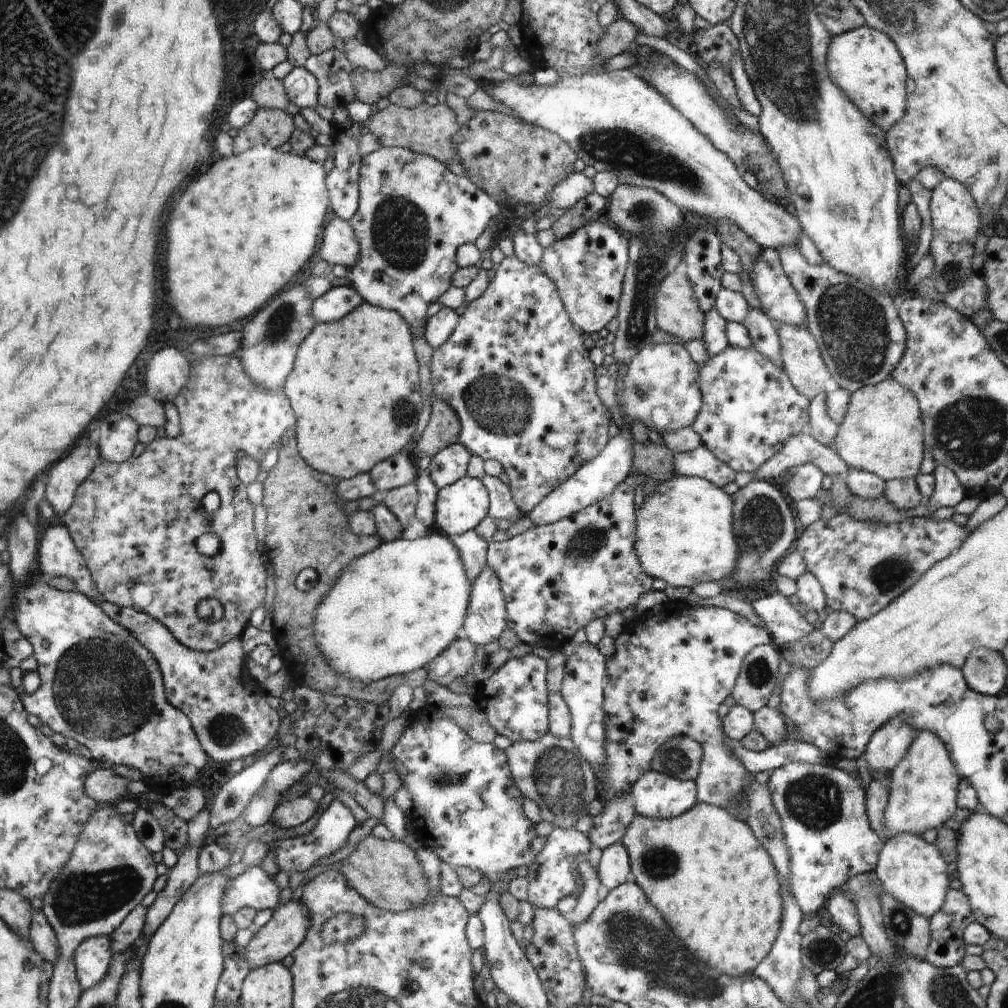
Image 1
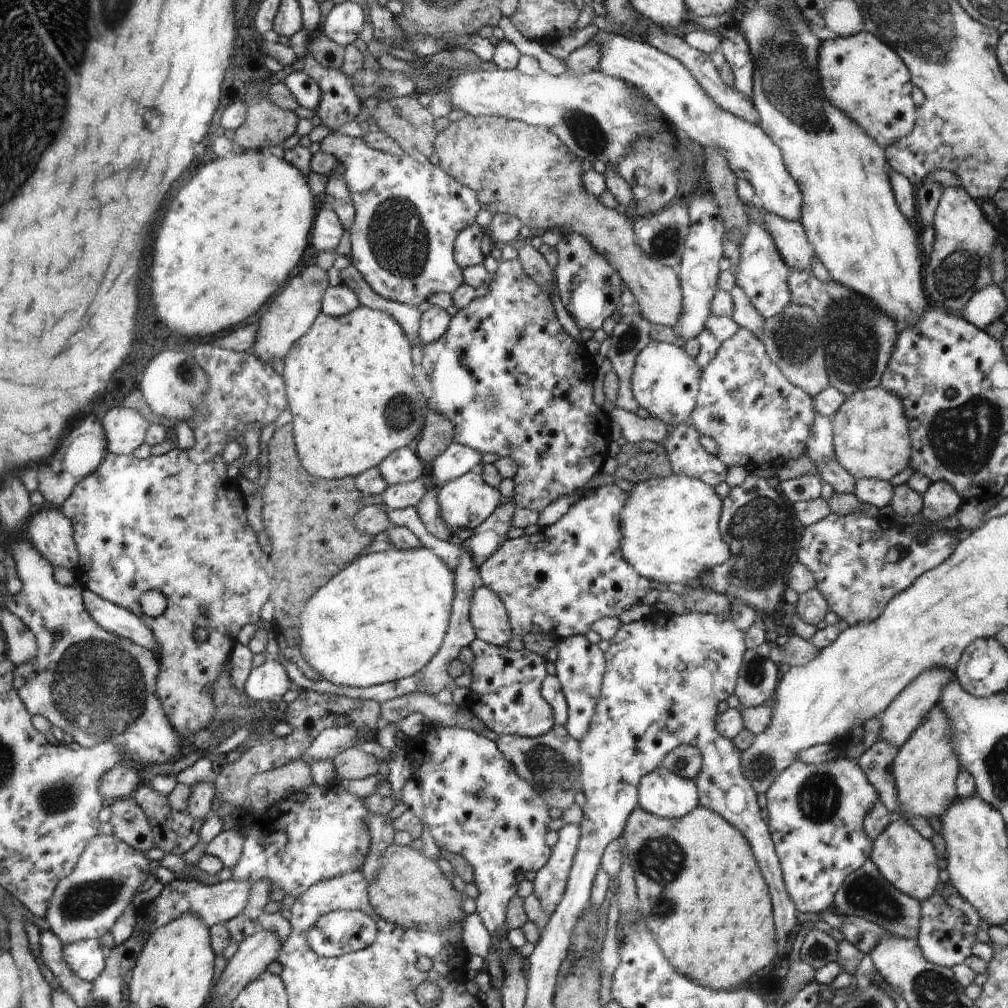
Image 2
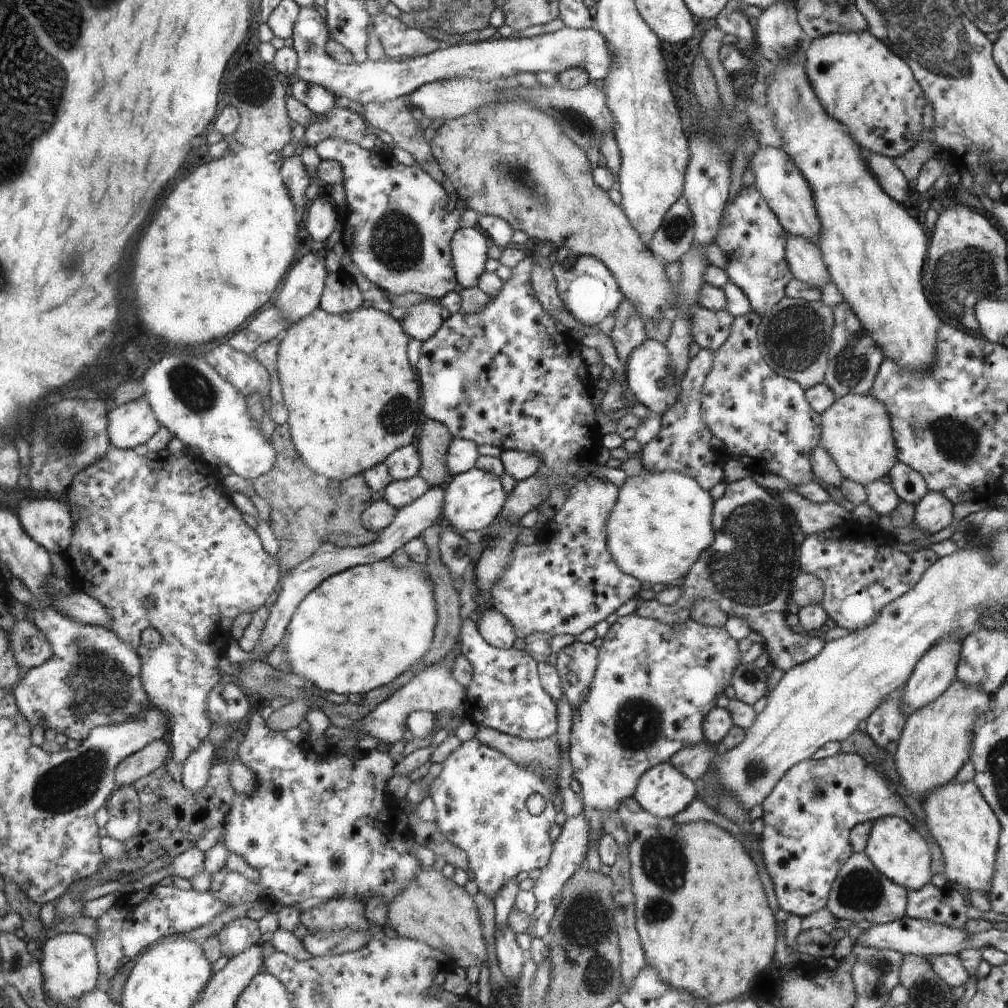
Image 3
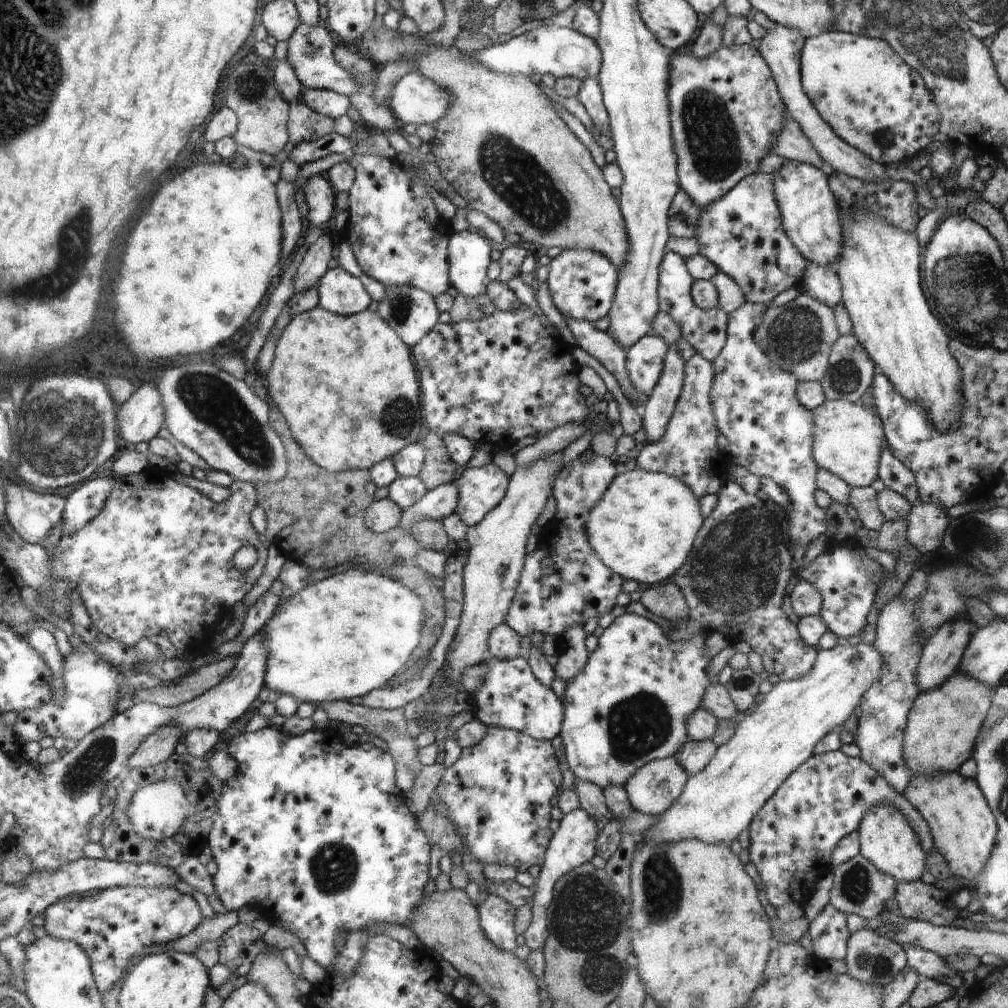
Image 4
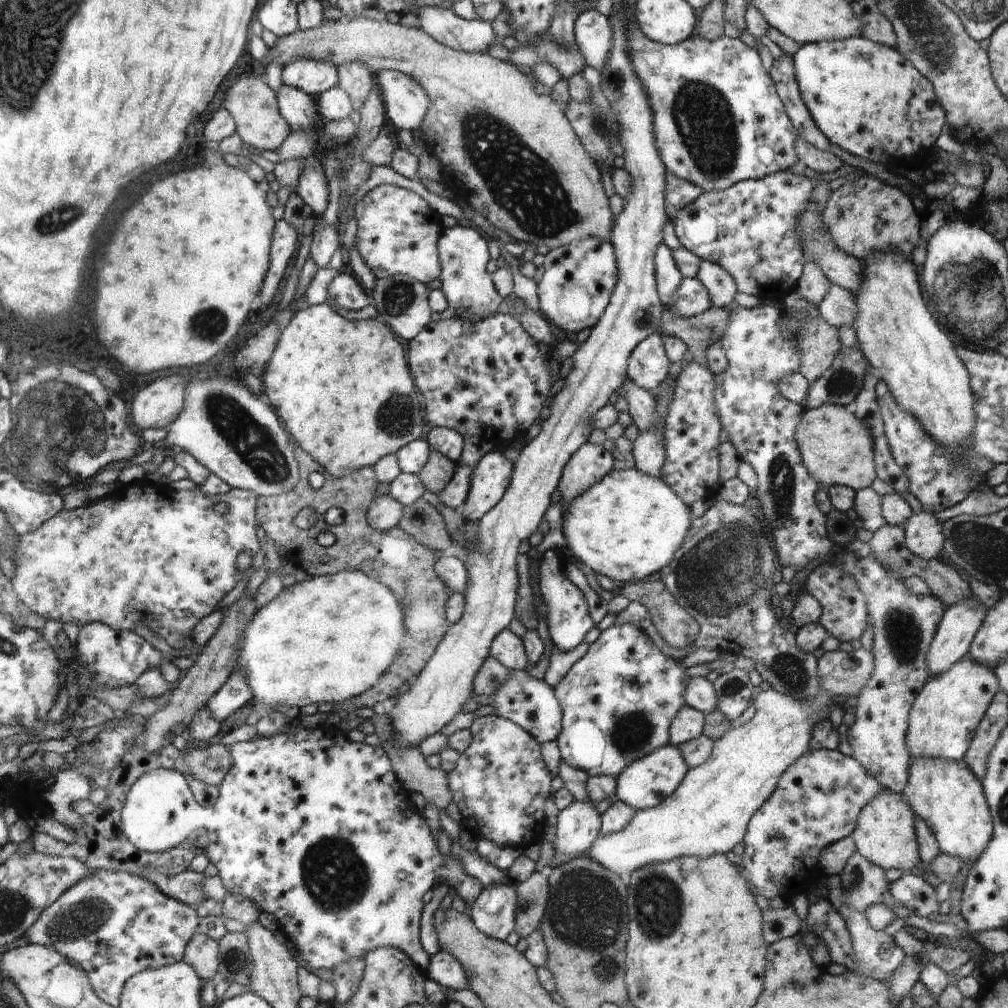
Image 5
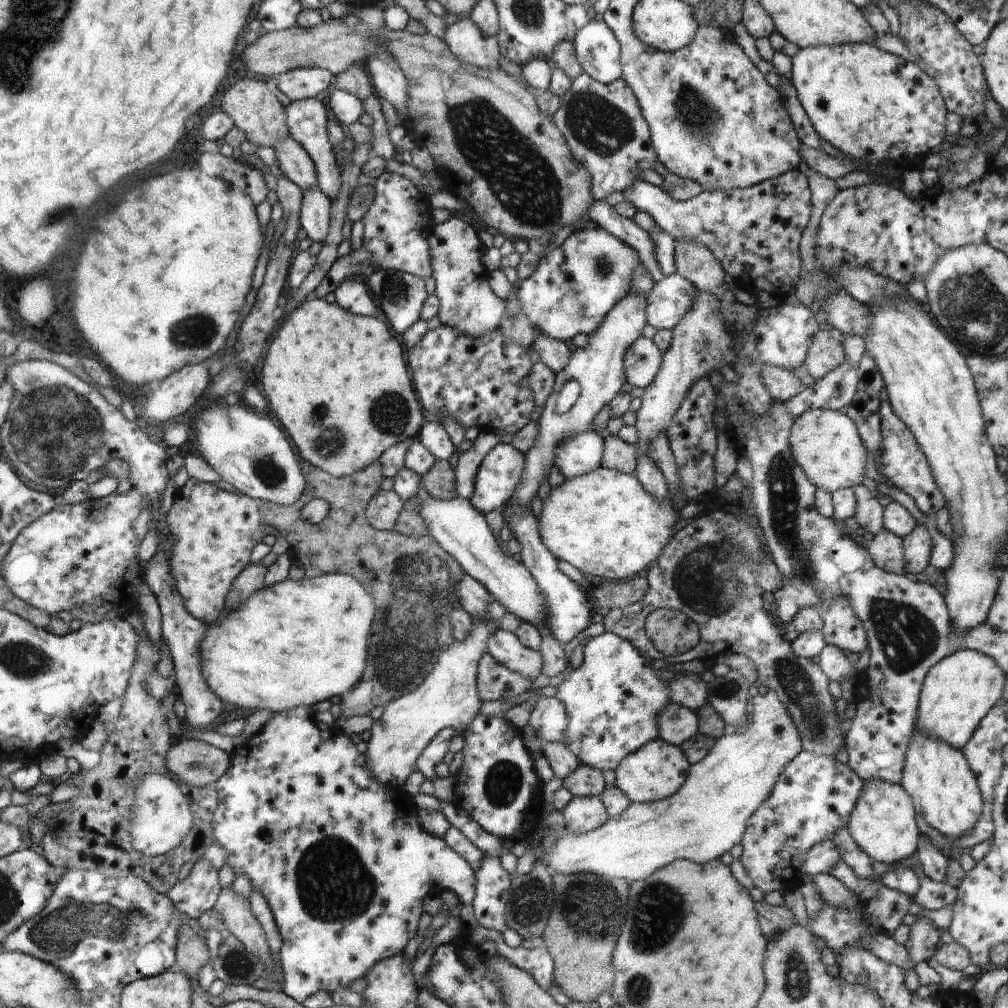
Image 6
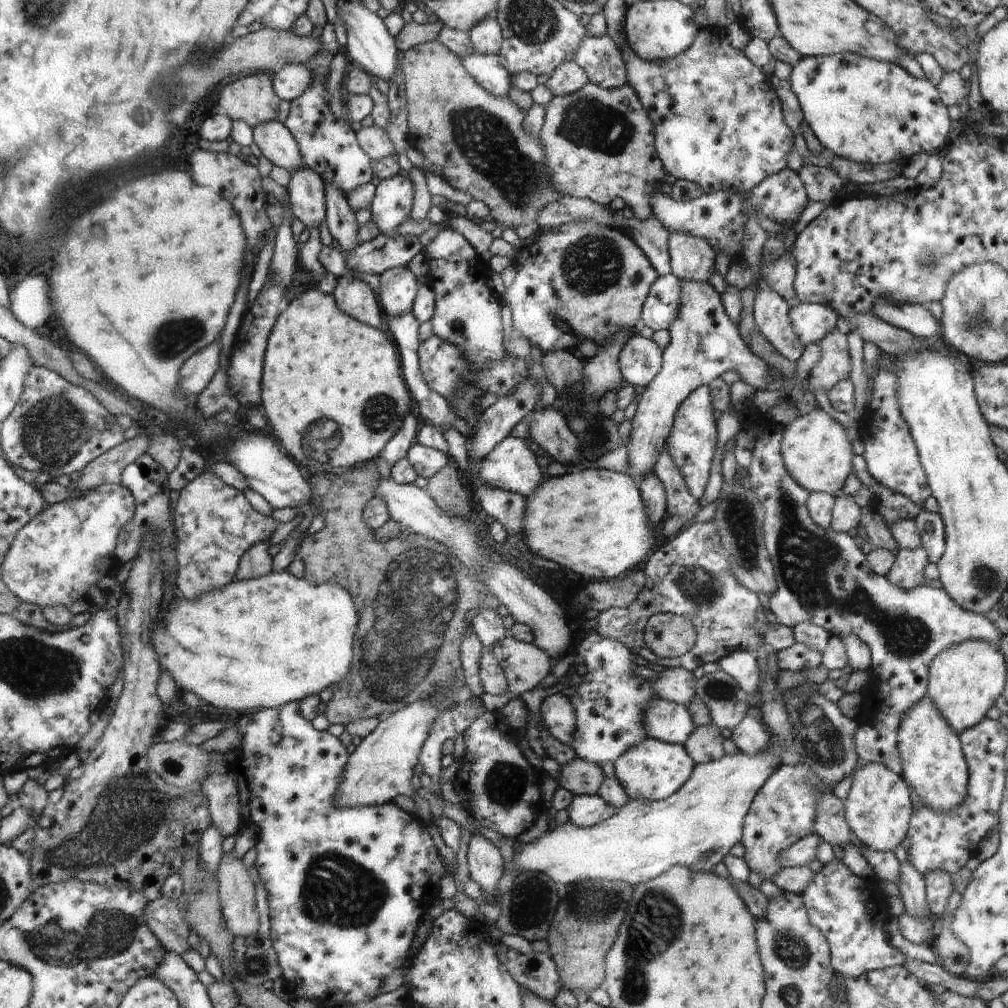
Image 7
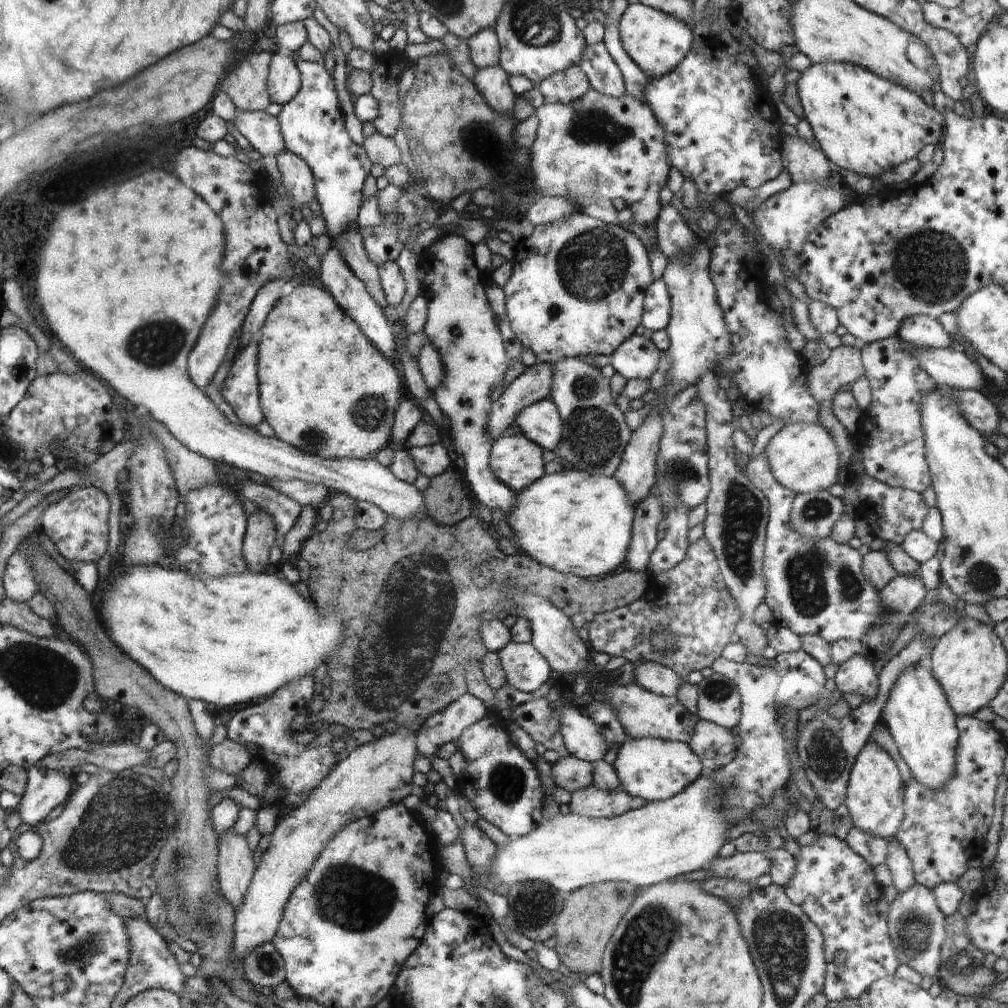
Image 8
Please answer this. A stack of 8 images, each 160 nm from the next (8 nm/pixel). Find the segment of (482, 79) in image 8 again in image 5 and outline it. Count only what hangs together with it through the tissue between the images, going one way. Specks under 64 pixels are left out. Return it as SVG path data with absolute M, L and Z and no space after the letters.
M441 6L420 7L417 14L420 20L420 28L429 33L437 41L451 49L458 49L468 53L486 53L497 42L497 36L489 22L482 20L467 20L456 15L452 9L447 10Z

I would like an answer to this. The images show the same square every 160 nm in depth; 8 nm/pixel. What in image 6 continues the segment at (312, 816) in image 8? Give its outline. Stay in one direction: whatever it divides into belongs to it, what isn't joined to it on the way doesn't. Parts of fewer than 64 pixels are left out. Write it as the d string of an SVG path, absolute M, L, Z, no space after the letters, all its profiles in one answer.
M473 619L473 626L462 643L454 641L441 652L432 674L412 692L383 705L384 711L370 727L366 756L376 780L383 785L402 787L412 774L416 760L425 748L446 727L463 732L473 723L483 700L477 689L477 667L486 653L490 626Z

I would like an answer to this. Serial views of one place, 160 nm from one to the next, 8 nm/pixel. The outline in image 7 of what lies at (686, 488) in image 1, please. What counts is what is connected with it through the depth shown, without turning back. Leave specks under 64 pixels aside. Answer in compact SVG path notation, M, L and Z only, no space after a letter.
M584 469L550 477L538 486L534 494L525 497L523 520L524 541L529 550L546 560L553 560L564 569L572 570L585 580L618 579L642 564L652 548L650 516L641 495L638 479L608 469Z

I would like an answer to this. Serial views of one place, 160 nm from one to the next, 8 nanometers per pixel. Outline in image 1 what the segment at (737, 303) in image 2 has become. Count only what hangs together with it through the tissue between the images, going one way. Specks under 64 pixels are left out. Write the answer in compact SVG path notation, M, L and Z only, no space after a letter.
M750 306L748 316L741 323L748 329L753 347L768 360L773 360L780 368L783 368L779 336L772 325L771 318L764 311Z

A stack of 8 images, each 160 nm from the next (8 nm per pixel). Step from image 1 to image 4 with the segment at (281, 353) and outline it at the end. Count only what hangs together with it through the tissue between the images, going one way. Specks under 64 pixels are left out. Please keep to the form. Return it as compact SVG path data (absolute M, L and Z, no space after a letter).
M320 235L314 244L311 244L298 265L293 283L296 292L308 291L310 287L316 287L326 271L328 271L328 262L332 258L332 239L328 235Z

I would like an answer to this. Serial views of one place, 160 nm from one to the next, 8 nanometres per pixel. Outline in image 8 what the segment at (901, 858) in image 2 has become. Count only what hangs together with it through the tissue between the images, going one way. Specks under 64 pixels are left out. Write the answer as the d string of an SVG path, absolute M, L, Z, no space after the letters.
M869 739L856 757L847 781L845 804L853 826L886 840L896 836L904 816L904 780L888 752L873 739Z

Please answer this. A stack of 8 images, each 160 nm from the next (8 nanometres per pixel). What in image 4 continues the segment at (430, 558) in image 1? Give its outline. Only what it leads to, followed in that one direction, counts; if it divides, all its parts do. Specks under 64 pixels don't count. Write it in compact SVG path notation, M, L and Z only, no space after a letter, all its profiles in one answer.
M356 567L328 576L328 578L324 578L321 581L310 582L304 585L296 594L289 596L281 606L278 605L272 618L269 618L264 625L263 647L267 650L267 659L263 684L279 695L289 694L298 703L311 702L312 704L320 704L328 701L348 701L350 698L354 698L354 696L363 697L374 689L384 687L398 671L401 671L404 664L412 658L422 640L424 624L424 602L420 598L420 594L406 588L392 578L383 577L381 574L371 573Z

